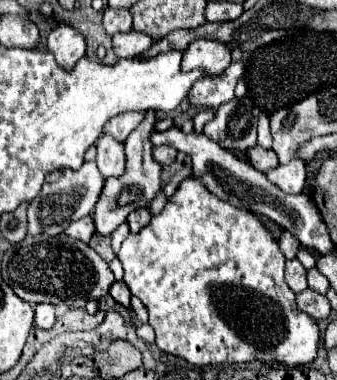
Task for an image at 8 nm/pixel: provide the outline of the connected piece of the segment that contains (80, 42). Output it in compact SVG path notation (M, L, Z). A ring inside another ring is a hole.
M60 24L48 36L48 50L56 56L56 62L62 68L72 70L74 64L86 54L86 40L72 26Z

